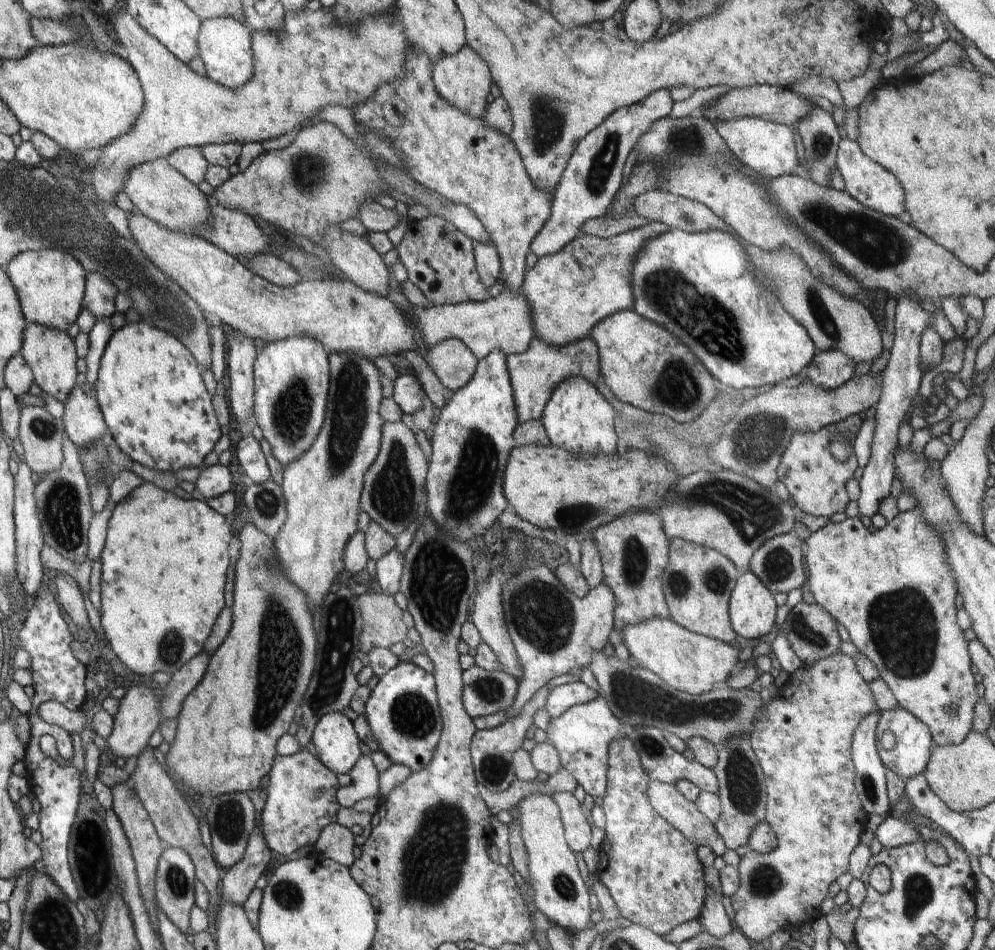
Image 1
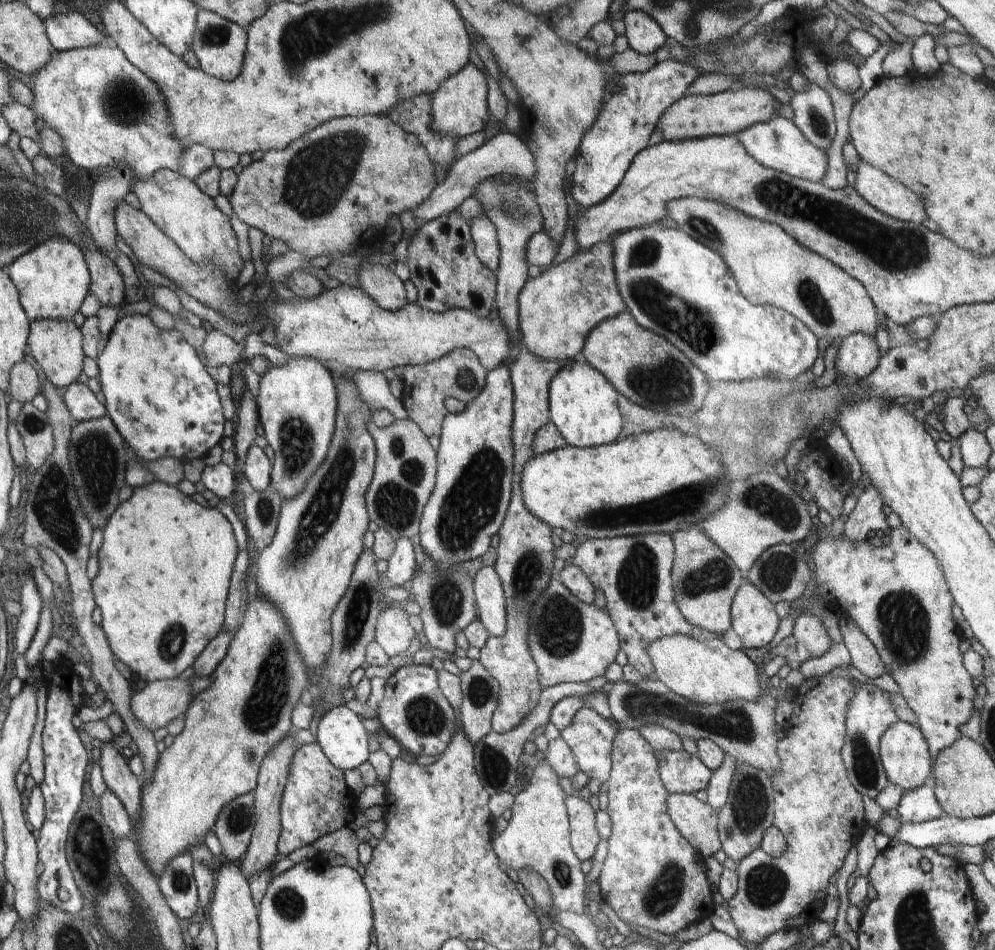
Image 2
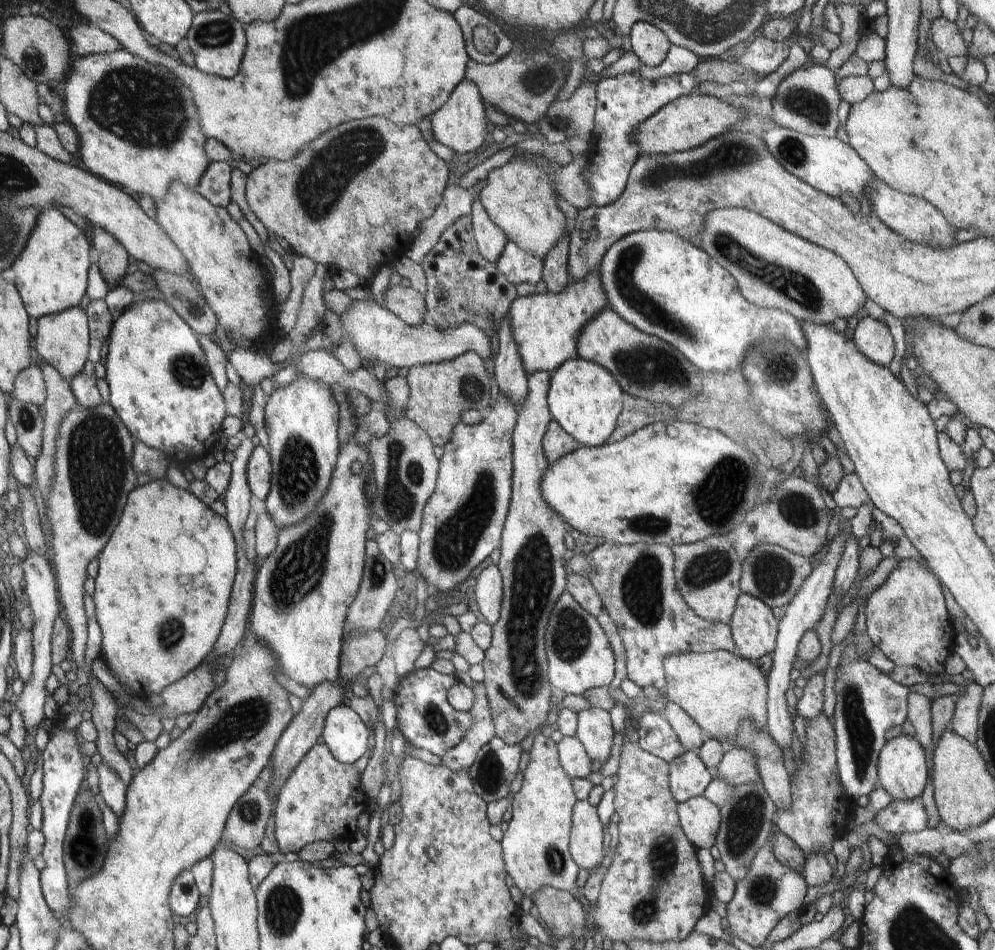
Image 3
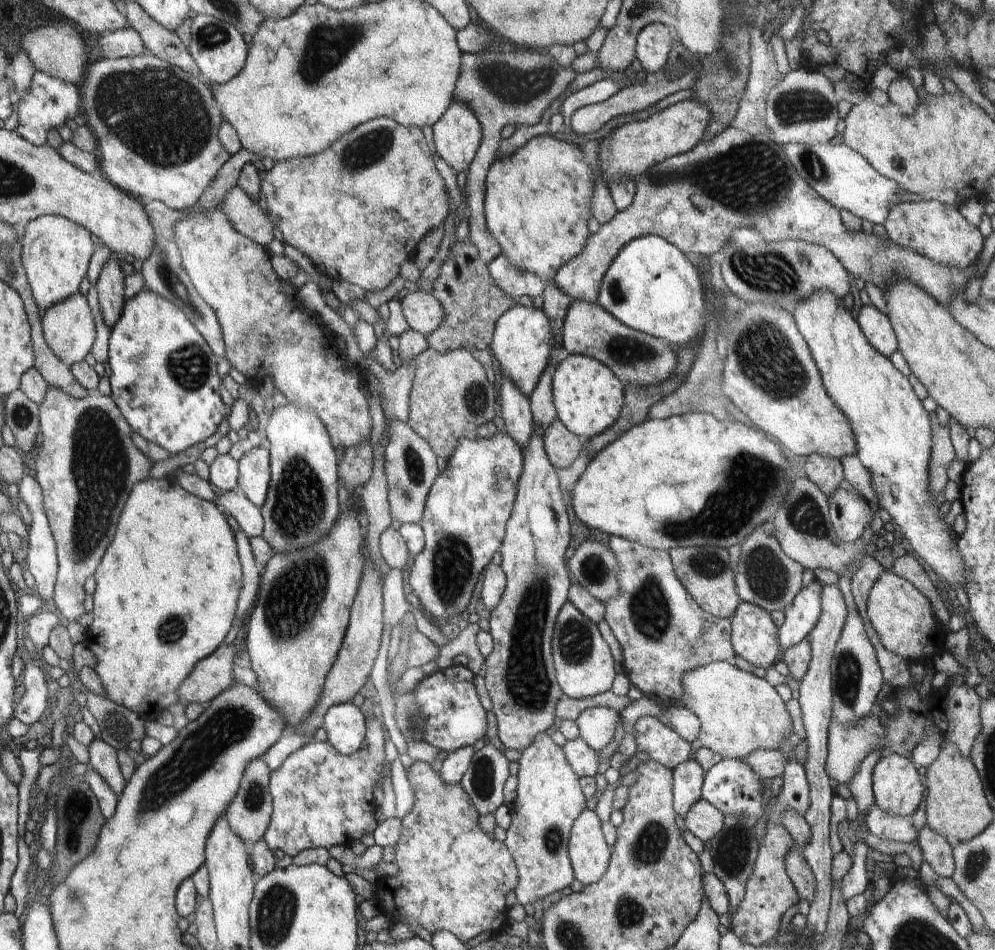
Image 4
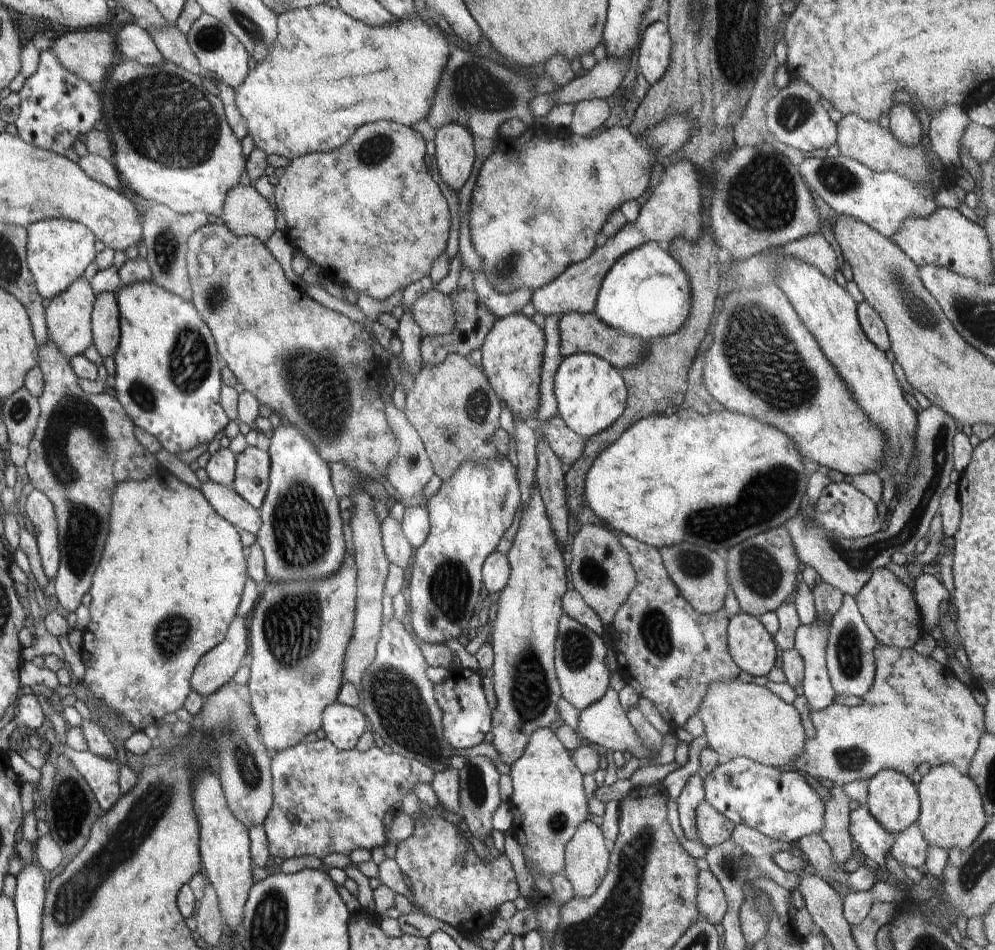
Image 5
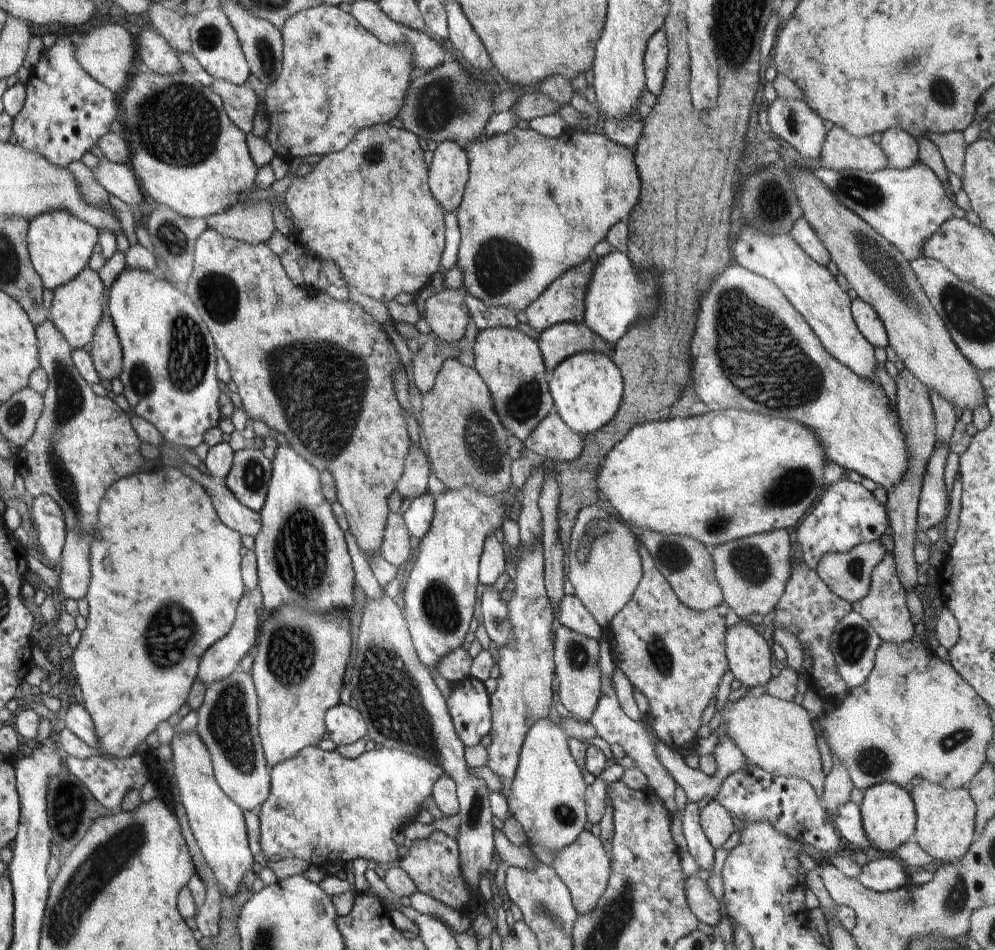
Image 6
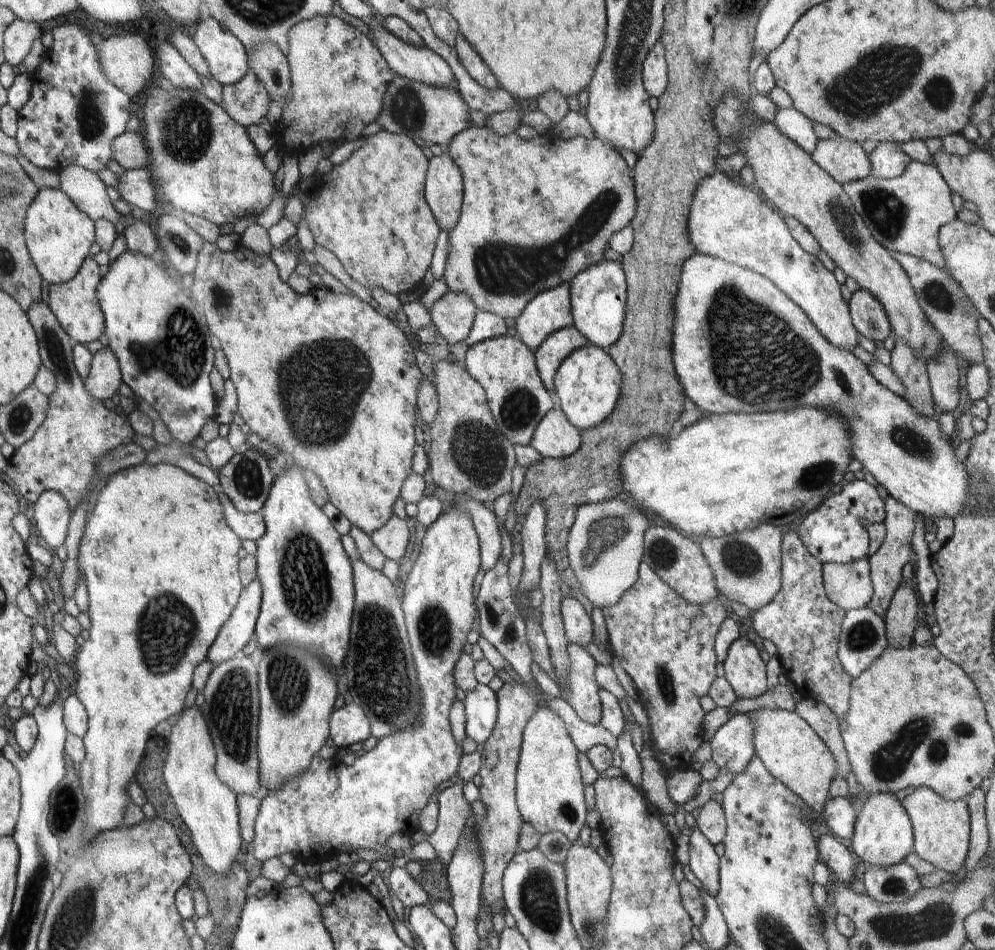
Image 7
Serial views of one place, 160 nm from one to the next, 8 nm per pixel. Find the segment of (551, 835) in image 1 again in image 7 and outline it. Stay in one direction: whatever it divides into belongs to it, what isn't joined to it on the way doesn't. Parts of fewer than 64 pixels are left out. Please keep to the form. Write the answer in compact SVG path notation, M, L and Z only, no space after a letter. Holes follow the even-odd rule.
M539 706L523 730L517 766L517 805L524 822L529 822L541 835L552 830L562 832L571 843L579 842L579 832L585 824L583 778L578 764L579 750L568 734L564 721L550 707Z

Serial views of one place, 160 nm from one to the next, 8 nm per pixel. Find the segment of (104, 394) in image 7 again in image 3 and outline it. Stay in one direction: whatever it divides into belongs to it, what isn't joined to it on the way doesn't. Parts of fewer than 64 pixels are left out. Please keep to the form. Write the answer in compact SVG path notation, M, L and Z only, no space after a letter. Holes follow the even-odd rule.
M94 226L92 249L98 252L98 269L108 288L115 290L128 270L128 254L106 230Z

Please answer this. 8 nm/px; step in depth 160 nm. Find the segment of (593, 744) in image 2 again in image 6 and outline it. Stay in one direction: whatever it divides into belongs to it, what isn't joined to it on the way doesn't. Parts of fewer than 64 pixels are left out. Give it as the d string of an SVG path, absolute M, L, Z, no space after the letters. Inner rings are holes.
M607 637L599 641L599 667L602 679L601 695L596 705L596 710L589 720L590 724L596 729L597 736L606 740L608 744L620 744L622 746L626 755L635 760L638 768L646 775L646 778L649 780L648 786L651 787L659 801L663 802L670 815L672 817L678 816L680 813L676 809L676 800L674 799L676 782L655 753L655 744L660 740L643 722L632 720L619 705L613 684L611 683L613 672L617 666L615 665L615 658Z

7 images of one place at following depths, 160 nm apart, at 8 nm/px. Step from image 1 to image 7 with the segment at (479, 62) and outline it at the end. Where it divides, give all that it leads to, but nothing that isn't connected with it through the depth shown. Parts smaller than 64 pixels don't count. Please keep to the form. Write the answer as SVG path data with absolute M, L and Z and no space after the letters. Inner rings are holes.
M444 152L429 160L424 198L440 230L456 228L463 203L463 176L456 163Z

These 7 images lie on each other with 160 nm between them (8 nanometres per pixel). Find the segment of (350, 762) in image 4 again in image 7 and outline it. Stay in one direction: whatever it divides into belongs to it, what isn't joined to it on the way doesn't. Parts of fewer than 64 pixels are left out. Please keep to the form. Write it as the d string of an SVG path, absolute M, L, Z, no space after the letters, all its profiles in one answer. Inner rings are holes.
M451 507L446 513L440 515L428 528L426 534L422 540L418 558L415 565L412 566L412 570L409 571L404 577L404 597L402 598L401 607L404 613L405 623L407 626L407 633L409 636L409 643L411 646L411 653L413 656L413 665L415 666L415 673L417 676L418 686L420 687L421 694L421 709L420 714L417 716L415 723L409 727L392 731L390 734L383 736L377 740L376 746L370 751L366 751L357 758L351 766L346 766L343 762L334 766L332 772L328 772L328 760L324 760L319 757L318 754L312 758L310 766L301 774L294 778L288 779L285 783L282 783L276 791L268 793L262 800L259 808L258 816L255 820L255 835L253 841L246 848L249 848L254 852L254 856L264 862L266 859L284 854L284 852L290 852L298 861L319 862L326 860L332 856L337 856L342 851L342 846L352 846L354 852L357 848L364 848L364 850L375 850L380 854L392 854L392 851L386 847L386 840L401 832L408 836L414 836L416 838L421 837L421 831L418 824L418 816L428 801L432 792L436 790L437 786L440 786L442 782L446 782L449 778L452 778L456 774L461 756L464 754L463 748L456 743L456 738L450 729L450 721L448 720L448 714L450 714L450 708L456 700L456 685L454 678L454 667L460 655L463 653L464 645L467 643L467 636L470 630L472 630L472 624L474 624L474 616L476 616L477 610L475 607L475 597L473 582L474 577L481 567L481 550L479 547L479 538L477 537L472 519L469 513L460 512Z

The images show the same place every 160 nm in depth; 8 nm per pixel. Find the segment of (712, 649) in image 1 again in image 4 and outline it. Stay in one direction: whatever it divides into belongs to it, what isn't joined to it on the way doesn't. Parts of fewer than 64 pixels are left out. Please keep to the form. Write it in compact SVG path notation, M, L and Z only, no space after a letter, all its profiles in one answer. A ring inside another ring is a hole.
M716 661L693 671L681 674L683 678L683 706L690 709L701 722L701 733L691 744L694 749L706 747L724 759L739 758L741 761L755 750L778 751L792 735L795 737L790 713L780 699L775 687L764 678L732 666L728 661Z

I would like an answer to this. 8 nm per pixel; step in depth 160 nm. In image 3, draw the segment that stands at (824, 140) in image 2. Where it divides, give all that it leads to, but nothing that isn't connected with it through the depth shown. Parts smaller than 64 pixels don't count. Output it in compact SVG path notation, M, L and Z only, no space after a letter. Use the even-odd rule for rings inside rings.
M814 65L806 70L796 70L784 78L771 102L774 124L810 137L836 137L841 125L838 118L841 96L835 76L829 67Z

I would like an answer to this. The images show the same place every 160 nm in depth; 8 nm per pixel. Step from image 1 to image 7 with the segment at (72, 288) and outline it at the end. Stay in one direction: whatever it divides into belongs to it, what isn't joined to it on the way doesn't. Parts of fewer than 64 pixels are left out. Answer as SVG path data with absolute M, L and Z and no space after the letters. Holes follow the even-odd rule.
M40 189L26 211L25 243L40 276L50 285L72 280L95 243L94 221L62 189Z

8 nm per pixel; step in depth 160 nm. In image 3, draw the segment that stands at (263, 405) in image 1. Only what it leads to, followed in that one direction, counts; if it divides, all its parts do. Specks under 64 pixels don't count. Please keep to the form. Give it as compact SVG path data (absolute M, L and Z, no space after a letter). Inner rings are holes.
M298 374L298 378L290 384L274 387L270 396L267 396L264 412L271 459L271 486L265 501L266 512L272 514L276 528L280 529L294 526L294 524L302 522L304 518L308 518L308 514L312 514L314 506L318 505L322 494L326 492L326 488L330 484L332 470L334 470L340 455L339 406L328 385L320 380Z

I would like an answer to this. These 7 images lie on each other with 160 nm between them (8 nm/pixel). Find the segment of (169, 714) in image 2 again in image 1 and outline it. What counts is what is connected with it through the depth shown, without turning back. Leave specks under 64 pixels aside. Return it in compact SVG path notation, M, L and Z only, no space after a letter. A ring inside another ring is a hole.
M132 686L120 700L120 708L114 716L112 734L106 738L112 759L123 758L127 760L132 756L140 756L149 747L149 740L160 727L162 712L160 712L160 699L152 694L146 686Z

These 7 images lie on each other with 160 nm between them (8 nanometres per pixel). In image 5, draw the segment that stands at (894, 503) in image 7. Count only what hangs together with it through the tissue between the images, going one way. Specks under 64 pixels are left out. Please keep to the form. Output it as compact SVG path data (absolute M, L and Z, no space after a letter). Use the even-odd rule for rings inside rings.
M878 568L855 598L864 622L879 644L896 649L913 649L924 634L925 625L914 592L888 568Z

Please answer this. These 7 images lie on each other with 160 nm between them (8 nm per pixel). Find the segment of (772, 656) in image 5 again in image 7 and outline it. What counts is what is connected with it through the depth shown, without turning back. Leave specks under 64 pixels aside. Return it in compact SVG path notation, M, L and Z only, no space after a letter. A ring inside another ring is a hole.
M740 636L728 649L727 657L723 662L725 678L732 686L738 699L755 699L767 691L767 663L760 657L758 648L752 641Z

